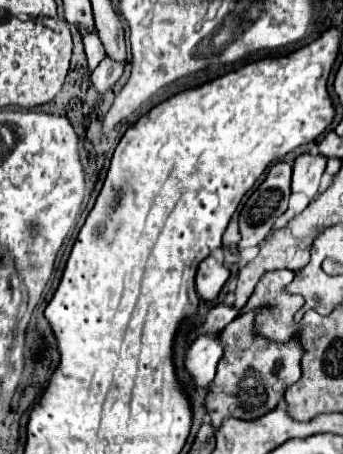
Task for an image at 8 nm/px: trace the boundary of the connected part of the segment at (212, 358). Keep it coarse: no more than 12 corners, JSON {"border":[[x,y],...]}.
{"border":[[205,333],[187,351],[197,389],[209,385],[221,359],[221,335]]}

